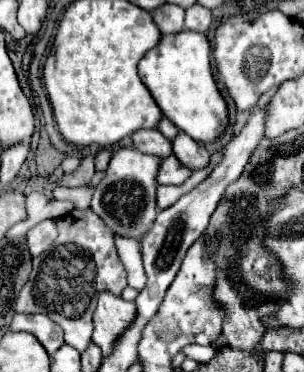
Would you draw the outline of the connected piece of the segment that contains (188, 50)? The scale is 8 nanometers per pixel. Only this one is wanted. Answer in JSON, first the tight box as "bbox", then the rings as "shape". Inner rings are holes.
{"bbox":[139,30,229,144],"shape":[[[183,30],[163,36],[159,46],[147,52],[139,62],[139,76],[163,114],[187,136],[199,144],[213,142],[229,124],[229,108],[219,92],[211,70],[211,42],[205,34]]]}

